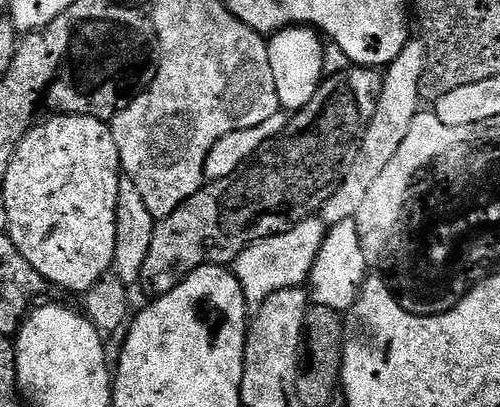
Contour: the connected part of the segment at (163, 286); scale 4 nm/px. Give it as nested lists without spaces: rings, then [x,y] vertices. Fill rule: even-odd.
[[[338,73],[335,77],[327,76],[322,84],[318,86],[314,98],[310,100],[303,109],[297,110],[291,117],[294,118],[290,121],[290,129],[294,133],[286,133],[283,137],[276,138],[274,145],[268,146],[267,149],[260,150],[251,161],[244,162],[235,173],[230,173],[227,177],[220,178],[219,181],[212,182],[213,180],[211,180],[209,183],[203,184],[202,188],[196,191],[196,195],[192,195],[180,207],[176,207],[176,211],[172,211],[172,215],[161,218],[161,220],[155,224],[152,233],[152,243],[148,247],[148,255],[144,258],[144,267],[139,277],[140,289],[143,289],[146,293],[151,293],[149,296],[154,299],[168,295],[168,291],[172,291],[178,284],[185,281],[188,275],[192,275],[192,271],[196,271],[205,265],[229,266],[252,243],[256,243],[265,237],[287,233],[289,229],[296,227],[300,222],[307,221],[309,217],[323,212],[321,209],[333,199],[334,192],[336,192],[337,189],[341,190],[343,188],[346,178],[350,176],[354,166],[358,164],[362,156],[362,137],[367,131],[367,126],[364,124],[364,117],[362,121],[362,105],[358,102],[358,93],[354,90],[354,85],[350,82],[349,75],[346,73]]]

